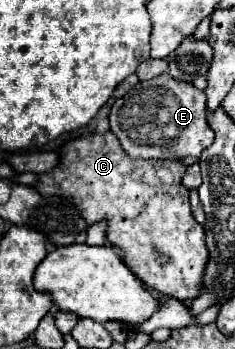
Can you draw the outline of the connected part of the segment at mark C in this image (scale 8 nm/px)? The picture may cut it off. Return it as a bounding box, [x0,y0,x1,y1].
[36,131,208,301]

